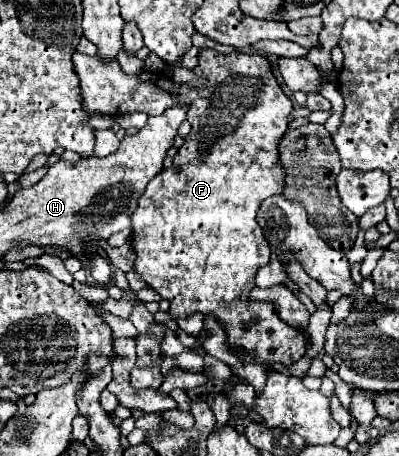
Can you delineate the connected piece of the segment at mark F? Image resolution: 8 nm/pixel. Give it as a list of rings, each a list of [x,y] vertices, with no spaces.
[[[203,49],[199,51],[199,65],[193,69],[197,77],[207,79],[207,87],[199,91],[173,83],[173,79],[163,73],[143,71],[139,75],[125,75],[117,61],[101,63],[101,59],[81,53],[73,55],[73,65],[81,81],[83,109],[89,115],[125,115],[135,111],[161,115],[167,107],[189,105],[187,121],[193,129],[187,135],[185,145],[173,157],[173,167],[151,179],[131,219],[133,249],[137,253],[135,271],[149,287],[171,303],[169,315],[173,319],[197,311],[215,315],[227,333],[227,341],[245,347],[257,361],[279,361],[283,365],[299,361],[307,349],[305,333],[281,321],[271,303],[249,301],[249,291],[255,287],[255,273],[269,263],[271,255],[269,243],[257,225],[257,209],[267,197],[283,191],[285,175],[279,163],[277,145],[287,131],[289,113],[293,109],[291,99],[281,91],[271,73],[269,61],[261,55],[247,55],[241,51],[223,55],[215,49]]]

